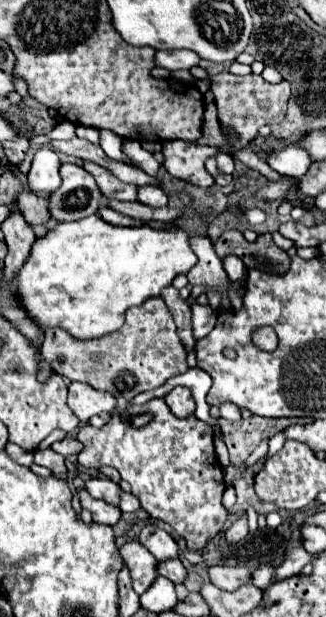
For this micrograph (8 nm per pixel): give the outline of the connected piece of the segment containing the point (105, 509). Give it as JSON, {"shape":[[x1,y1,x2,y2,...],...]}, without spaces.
{"shape":[[79,489,77,491,79,499,81,499,81,507,87,509,91,515,93,515,93,521,95,523,103,523,103,525,115,525,121,517,121,511,117,505,111,505,107,501,99,501,99,499,93,499,91,495,87,495,85,489]]}

